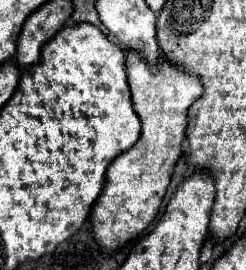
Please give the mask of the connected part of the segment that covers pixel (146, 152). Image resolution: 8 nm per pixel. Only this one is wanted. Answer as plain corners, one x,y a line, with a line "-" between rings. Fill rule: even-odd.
125,51
127,83
137,117
141,119
139,141
113,159
107,169
107,181
93,205
93,235
103,251
119,251
127,241
137,237
155,219
159,205
169,187
175,163
181,157
181,141
187,127
187,109
203,93
203,83
197,75
185,75
165,55
159,67
147,67
139,55

